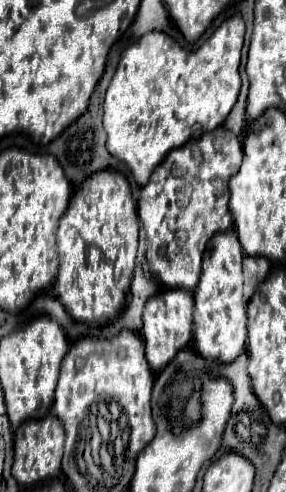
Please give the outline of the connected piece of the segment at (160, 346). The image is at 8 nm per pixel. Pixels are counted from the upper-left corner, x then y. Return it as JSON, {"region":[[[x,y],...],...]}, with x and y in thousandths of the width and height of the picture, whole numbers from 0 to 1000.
{"region":[[[580,585],[510,614],[503,642],[497,642],[497,650],[503,650],[497,691],[503,691],[503,707],[510,707],[517,744],[538,760],[552,760],[552,752],[566,752],[566,744],[580,744],[594,736],[594,728],[608,728],[608,720],[622,720],[622,711],[636,711],[664,695],[671,630],[678,630],[678,606],[671,606],[671,593],[657,593],[657,589]]]}

